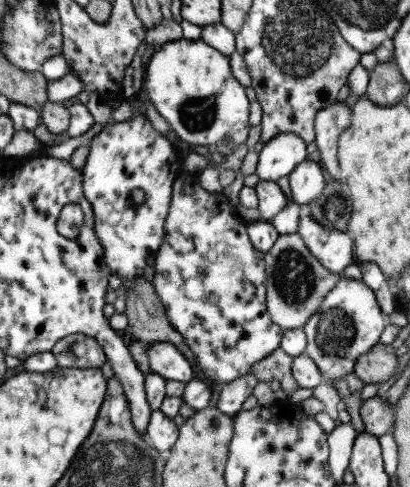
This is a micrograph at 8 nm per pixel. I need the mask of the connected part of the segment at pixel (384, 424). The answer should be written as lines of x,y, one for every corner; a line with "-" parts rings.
370,397
360,404
359,417
363,431
378,437
391,434
393,429
394,406
386,403
383,398

